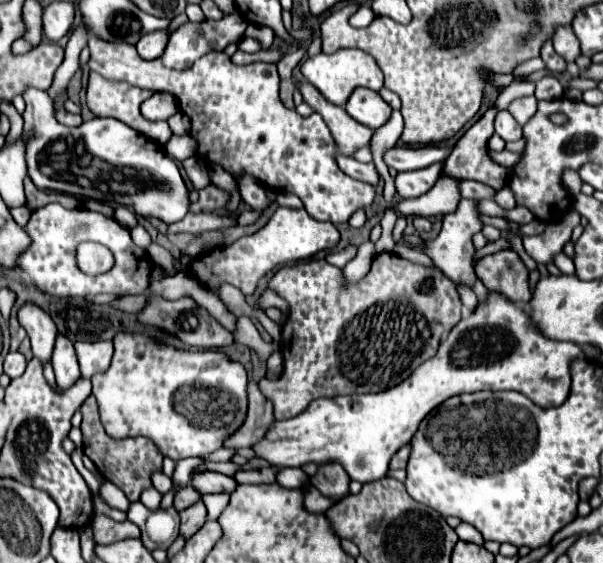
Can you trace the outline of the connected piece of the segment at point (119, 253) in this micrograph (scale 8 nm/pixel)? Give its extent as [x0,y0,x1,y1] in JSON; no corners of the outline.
[18,203,152,297]

